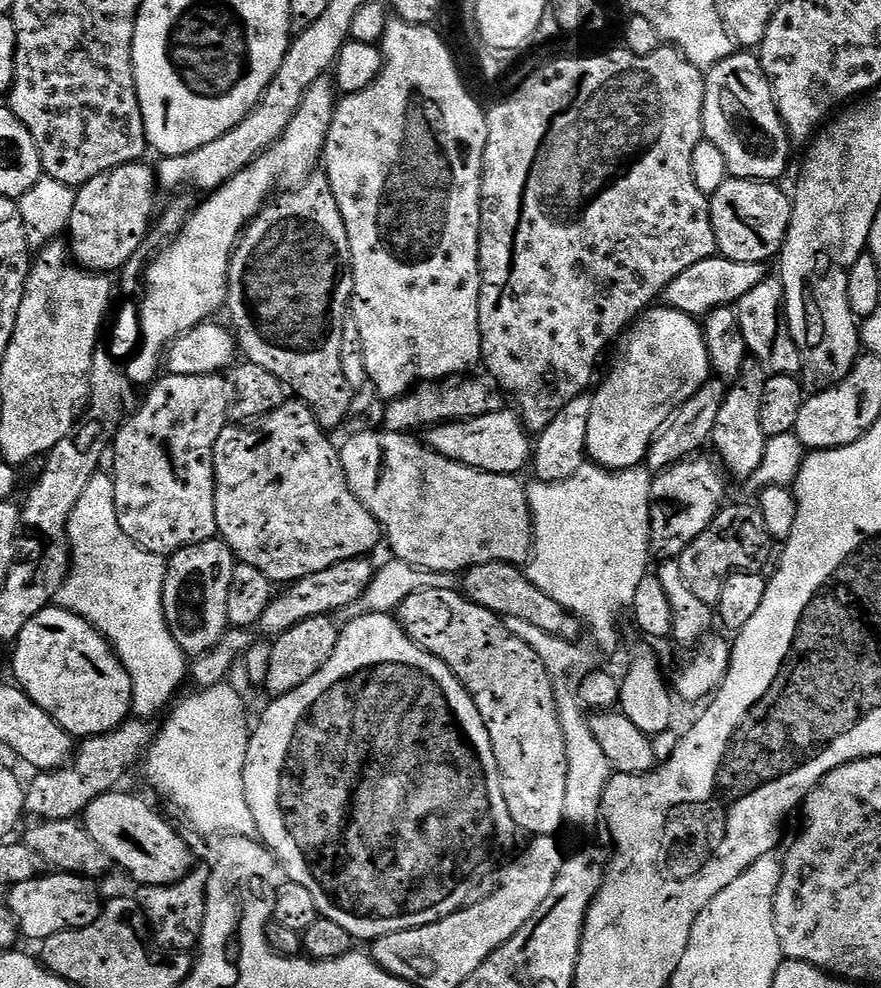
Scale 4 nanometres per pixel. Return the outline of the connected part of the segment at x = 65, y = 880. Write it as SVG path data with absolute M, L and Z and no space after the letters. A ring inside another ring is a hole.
M67 872L48 874L52 876L33 875L32 880L11 885L6 906L12 911L21 937L29 936L35 942L42 942L54 934L68 928L84 928L98 918L102 899L96 893L91 879Z

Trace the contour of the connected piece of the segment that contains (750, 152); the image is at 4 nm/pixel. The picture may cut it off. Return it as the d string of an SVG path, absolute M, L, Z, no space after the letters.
M736 50L713 68L707 69L704 77L704 139L714 142L726 158L729 177L737 180L779 181L779 176L788 168L788 155L794 151L784 129L776 103L772 97L772 87L760 65L759 55L748 50Z

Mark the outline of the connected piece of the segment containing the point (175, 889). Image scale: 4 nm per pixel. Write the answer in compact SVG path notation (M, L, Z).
M199 866L193 867L188 875L182 877L176 884L146 884L135 890L137 892L134 892L134 898L140 903L140 910L160 947L168 949L169 952L191 953L199 945L208 897L208 873L203 867L201 869Z

